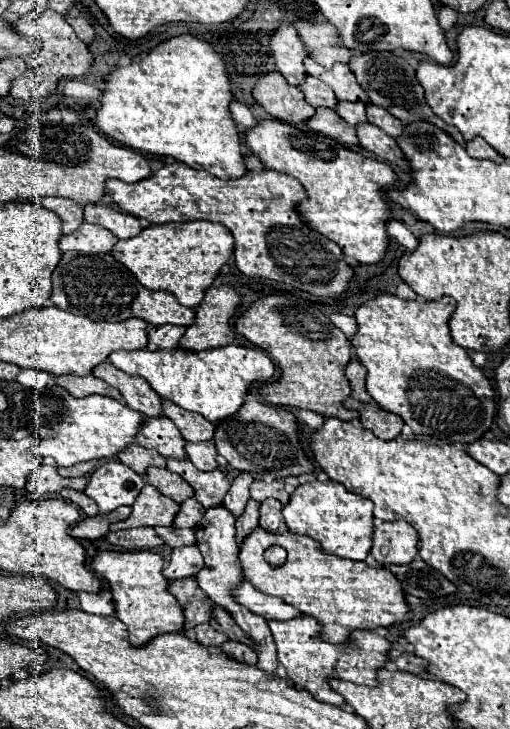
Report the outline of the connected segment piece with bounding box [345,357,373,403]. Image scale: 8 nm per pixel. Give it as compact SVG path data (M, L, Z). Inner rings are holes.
M353 357L351 361L349 361L349 365L347 365L347 379L351 381L351 387L353 387L353 397L355 399L359 399L359 401L363 401L363 403L369 403L369 401L373 401L371 399L371 395L367 393L367 389L365 389L365 375L367 375L367 371L363 369L363 365L361 365L361 361L357 359L357 357Z

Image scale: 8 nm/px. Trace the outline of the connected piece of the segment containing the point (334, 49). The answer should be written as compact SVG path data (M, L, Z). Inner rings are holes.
M297 21L293 23L297 31L301 31L301 39L309 49L313 49L311 57L319 63L325 65L327 69L333 67L335 63L349 63L353 57L353 49L345 47L337 37L339 31L331 23L307 23L307 21Z

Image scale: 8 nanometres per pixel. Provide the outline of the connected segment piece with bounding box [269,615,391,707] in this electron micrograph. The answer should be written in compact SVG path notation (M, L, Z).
M299 617L293 621L269 621L269 627L277 645L277 659L287 669L287 677L295 687L307 689L317 701L331 703L335 707L345 705L343 697L329 687L329 679L343 679L361 685L379 685L377 671L385 667L391 651L389 639L373 631L357 631L347 645L333 645L321 639L321 623L313 617Z

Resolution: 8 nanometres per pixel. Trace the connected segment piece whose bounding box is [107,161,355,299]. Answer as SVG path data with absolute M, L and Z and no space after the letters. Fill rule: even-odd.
M179 161L165 165L155 171L153 177L139 183L123 183L123 181L107 181L107 195L129 215L147 219L149 223L169 223L169 221L193 221L193 219L209 219L225 225L235 237L235 261L243 275L263 277L271 281L287 283L299 291L311 293L315 297L339 299L349 291L349 285L355 277L351 265L345 261L343 251L331 239L323 237L317 231L311 231L307 223L303 223L297 205L305 201L307 193L303 185L277 171L249 171L249 177L241 177L241 181L217 181L217 177L209 177L209 173L201 173L197 169L189 169Z

